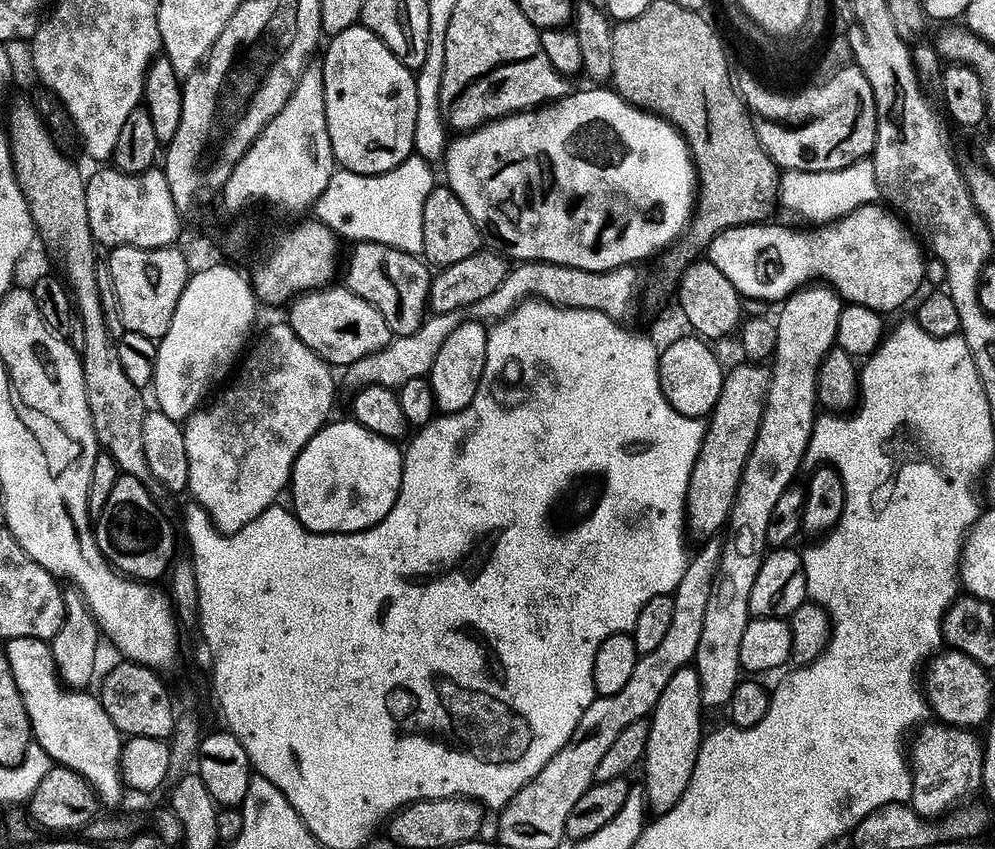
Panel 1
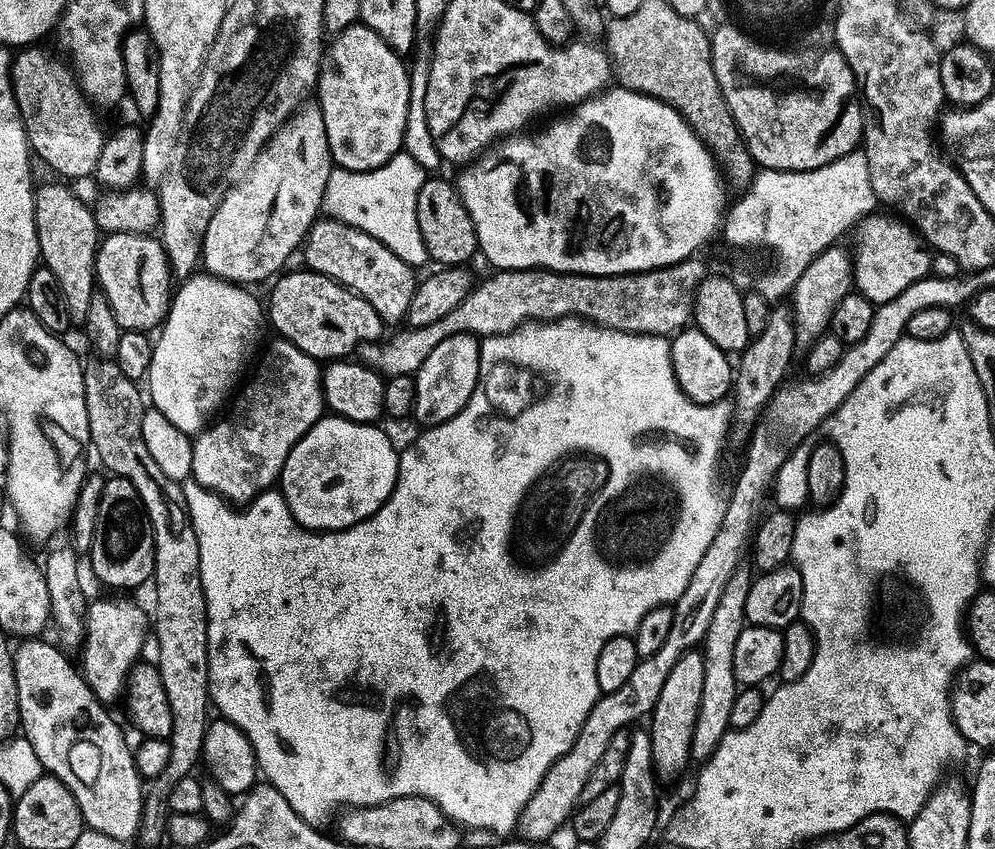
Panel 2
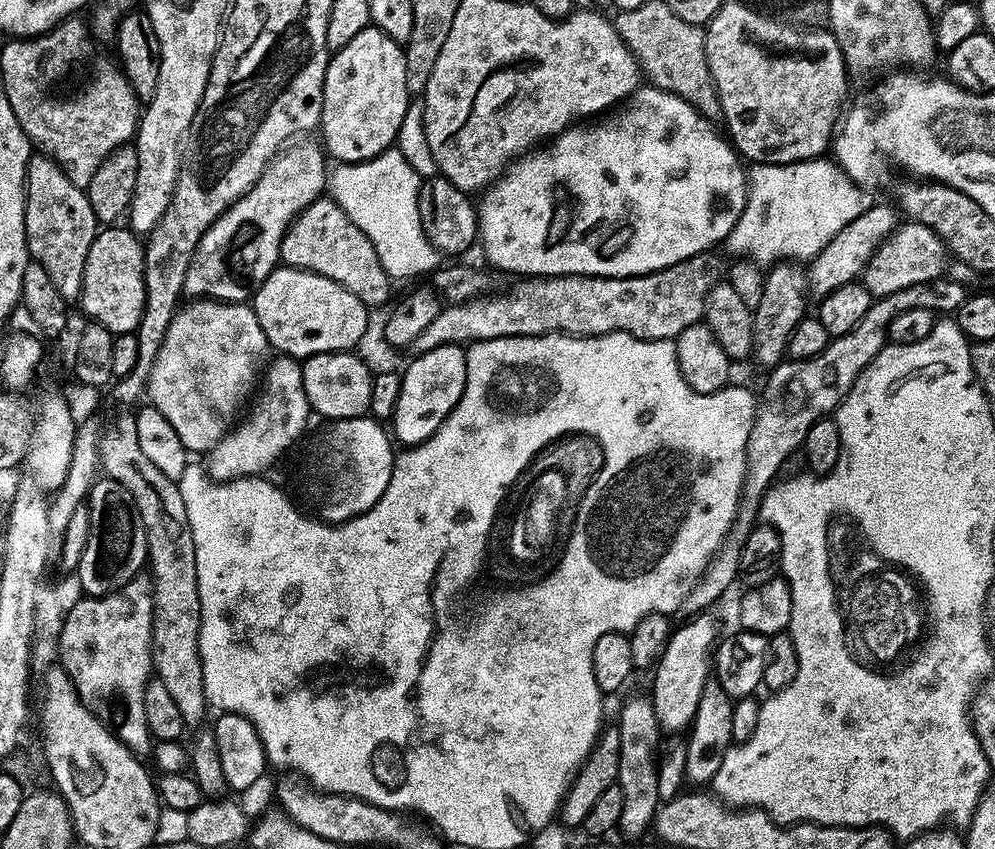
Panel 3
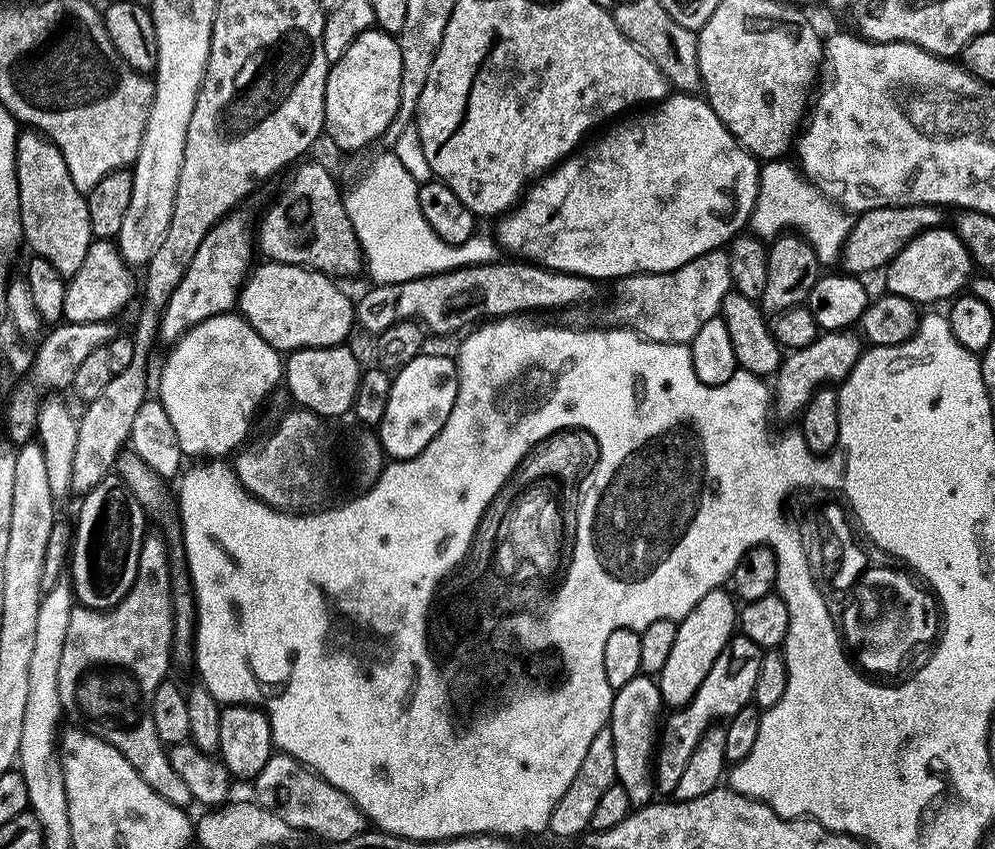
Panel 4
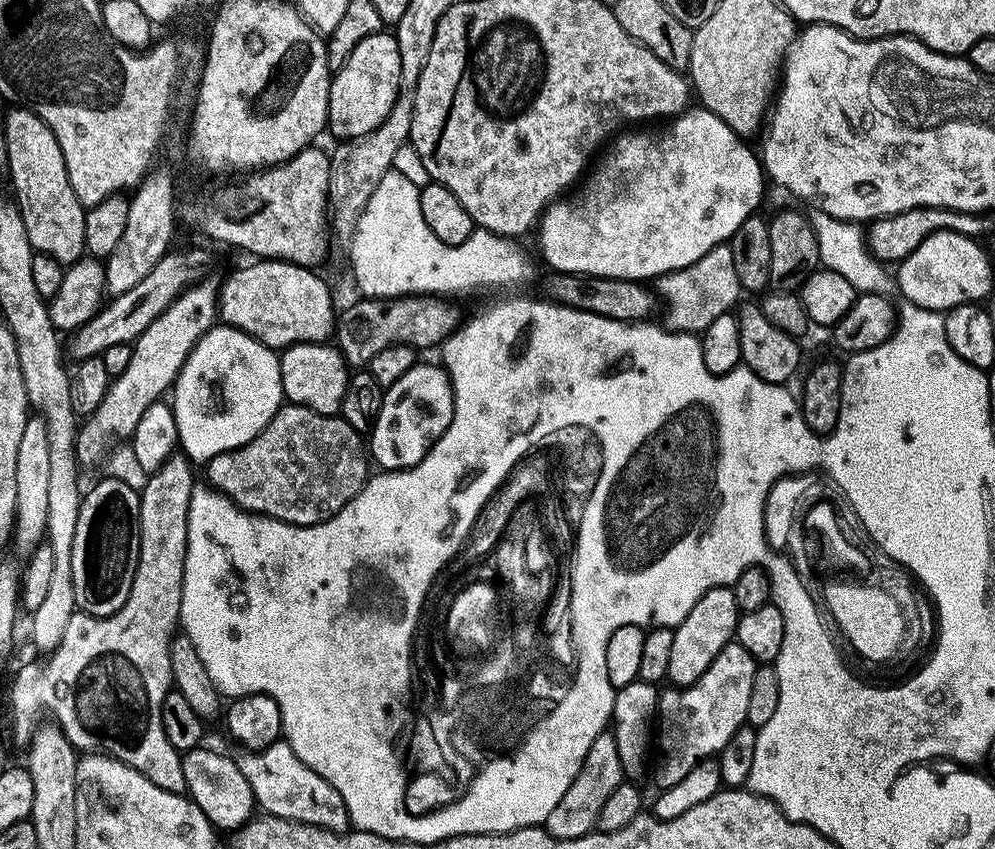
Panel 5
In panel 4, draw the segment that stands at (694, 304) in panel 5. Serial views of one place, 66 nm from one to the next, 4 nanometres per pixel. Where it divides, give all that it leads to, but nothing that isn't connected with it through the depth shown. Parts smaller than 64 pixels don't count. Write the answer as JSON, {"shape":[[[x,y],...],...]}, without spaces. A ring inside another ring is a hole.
{"shape":[[[727,251],[707,252],[694,262],[673,272],[646,272],[623,277],[615,285],[616,297],[608,316],[618,328],[636,332],[643,340],[655,344],[691,345],[706,322],[717,319],[724,311],[726,298],[733,292],[730,258]]]}

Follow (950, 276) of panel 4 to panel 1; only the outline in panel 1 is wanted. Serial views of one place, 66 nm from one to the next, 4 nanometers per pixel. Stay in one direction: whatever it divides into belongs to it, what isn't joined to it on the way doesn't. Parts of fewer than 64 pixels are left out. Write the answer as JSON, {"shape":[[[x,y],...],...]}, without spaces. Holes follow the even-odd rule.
{"shape":[[[879,203],[868,204],[843,216],[834,224],[813,227],[812,232],[800,228],[783,228],[777,222],[749,224],[747,228],[731,228],[714,238],[706,253],[707,259],[734,282],[745,301],[777,300],[783,302],[801,288],[813,282],[823,282],[840,293],[841,300],[848,304],[866,306],[881,314],[896,312],[916,296],[924,284],[925,249],[921,241],[906,227],[903,219],[897,218],[887,207]]]}

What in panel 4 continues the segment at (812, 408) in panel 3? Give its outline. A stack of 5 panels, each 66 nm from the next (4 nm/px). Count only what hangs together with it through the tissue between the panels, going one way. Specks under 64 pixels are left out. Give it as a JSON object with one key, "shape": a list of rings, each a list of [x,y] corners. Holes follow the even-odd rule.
{"shape":[[[849,331],[823,333],[810,346],[789,353],[774,380],[775,417],[784,422],[797,421],[820,387],[841,384],[848,379],[863,353],[863,339]]]}

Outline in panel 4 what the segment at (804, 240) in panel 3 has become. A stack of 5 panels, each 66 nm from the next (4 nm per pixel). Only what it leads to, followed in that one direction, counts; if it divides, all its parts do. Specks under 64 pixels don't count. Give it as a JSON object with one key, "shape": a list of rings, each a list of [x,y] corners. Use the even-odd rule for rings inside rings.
{"shape":[[[768,162],[761,167],[760,193],[750,221],[751,231],[765,242],[772,242],[785,235],[786,230],[799,234],[810,242],[810,246],[814,246],[821,265],[839,265],[848,235],[852,232],[853,217],[827,195],[820,196],[821,189],[803,171],[793,168],[788,162]]]}

